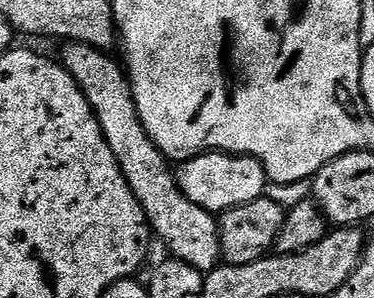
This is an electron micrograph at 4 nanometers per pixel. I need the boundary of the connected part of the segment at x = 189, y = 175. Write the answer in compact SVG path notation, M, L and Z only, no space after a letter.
M204 152L192 160L183 161L175 169L175 173L182 194L186 194L186 198L190 198L190 202L202 206L207 212L213 214L223 214L230 211L231 208L242 206L246 202L261 199L270 183L268 175L264 173L263 166L253 156L229 156L226 152Z

